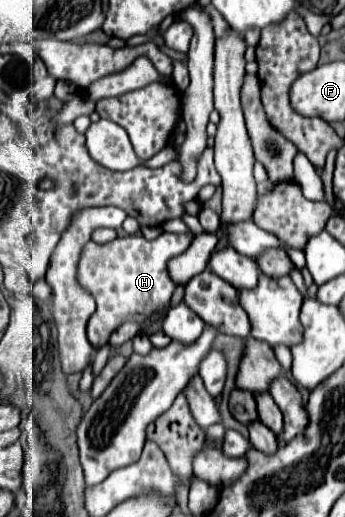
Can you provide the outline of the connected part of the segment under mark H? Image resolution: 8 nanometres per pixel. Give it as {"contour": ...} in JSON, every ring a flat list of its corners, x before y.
{"contour":[[161,233,153,241,147,241,143,235,125,235,125,237,115,237,113,241,103,243,103,245,93,243,93,241,89,241,85,245,85,249,81,251,81,257,79,257,77,281,97,303,97,311,91,315,91,319,87,323,87,337,89,337,89,343,93,347,99,349,101,345,109,343,111,333,119,325,123,325,125,321,145,323,153,311,167,307,167,303,175,291,175,285,167,273,167,261,181,255,189,247,192,240,193,237,187,234]]}

